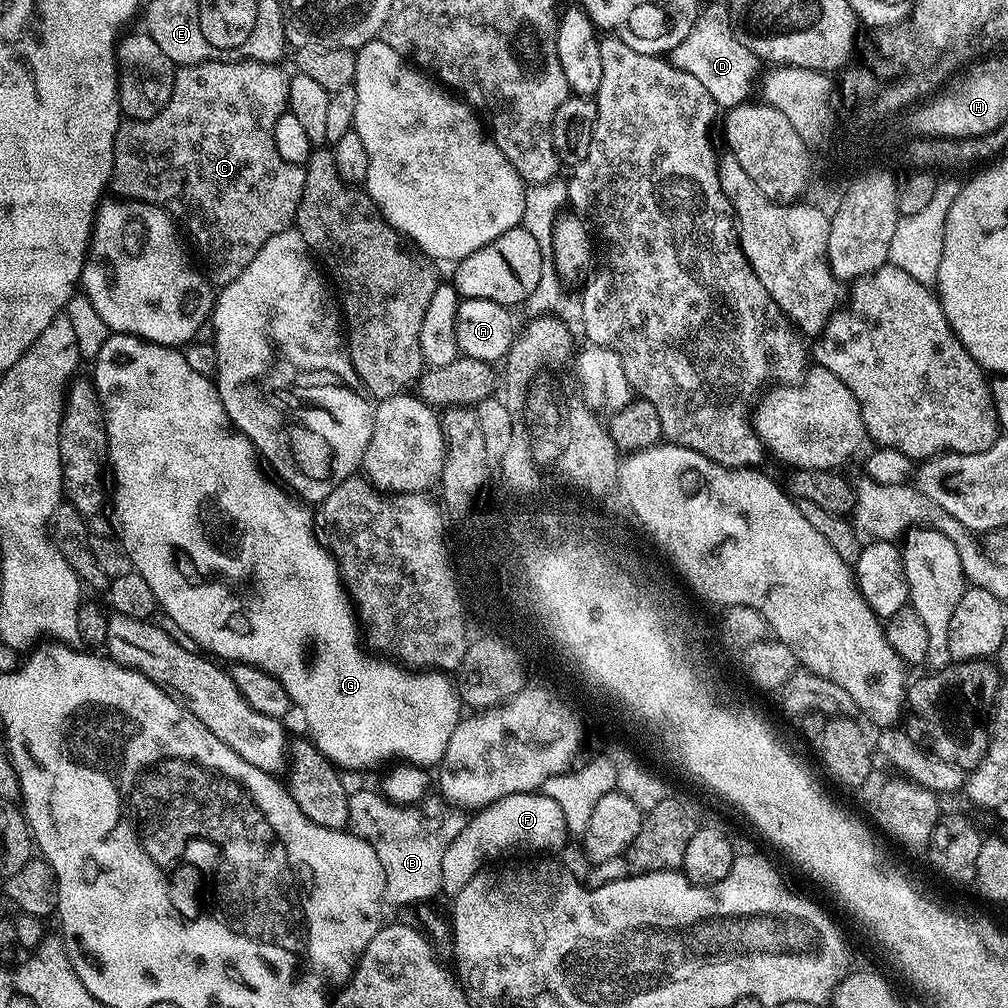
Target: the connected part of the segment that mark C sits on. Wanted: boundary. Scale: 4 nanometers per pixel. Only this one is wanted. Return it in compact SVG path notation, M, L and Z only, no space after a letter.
M203 60L200 64L186 64L176 69L176 77L174 78L174 90L170 94L170 102L166 102L164 109L154 118L149 120L130 120L125 119L120 125L120 129L116 131L114 138L114 166L112 174L114 177L114 188L116 188L121 197L132 200L147 201L154 204L158 208L163 208L173 221L185 224L192 231L192 240L196 243L198 251L204 255L204 260L208 263L207 271L214 277L215 283L223 286L228 284L234 278L238 278L238 274L242 274L242 270L246 270L246 266L250 266L250 262L254 262L254 258L258 254L258 250L262 250L262 246L266 246L266 242L270 242L270 238L274 238L274 234L282 234L289 231L296 223L296 211L298 210L298 202L302 202L302 186L306 186L306 174L301 165L294 162L286 162L286 158L282 158L282 154L278 154L278 146L274 146L274 122L278 122L278 118L286 111L288 106L288 82L289 73L284 73L280 69L281 65L276 62L267 60Z

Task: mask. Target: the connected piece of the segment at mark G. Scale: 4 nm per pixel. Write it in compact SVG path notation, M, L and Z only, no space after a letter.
M127 334L109 335L106 346L98 350L94 364L96 364L96 369L90 373L90 376L96 385L96 394L100 397L101 409L106 413L108 464L111 475L112 472L116 475L116 528L120 531L118 539L120 545L126 550L126 554L131 558L133 569L150 584L162 612L165 612L190 639L197 640L201 644L199 647L205 653L213 657L221 656L221 658L216 658L224 662L239 662L260 668L280 682L298 712L300 708L301 714L304 715L304 720L312 731L310 733L312 743L327 760L332 761L341 769L376 768L383 760L390 759L395 752L397 761L407 762L409 765L439 765L446 746L450 742L453 721L457 719L457 685L452 680L448 681L444 677L447 675L440 670L407 672L406 669L399 668L388 660L360 656L359 650L356 649L358 616L354 611L353 601L340 578L340 569L336 567L336 557L325 545L324 548L320 545L320 540L312 529L312 516L303 508L305 505L299 499L289 495L287 491L280 492L279 483L271 484L264 477L264 472L260 469L262 460L255 445L233 427L215 383L209 377L198 374L189 365L179 347L149 344L139 336Z

